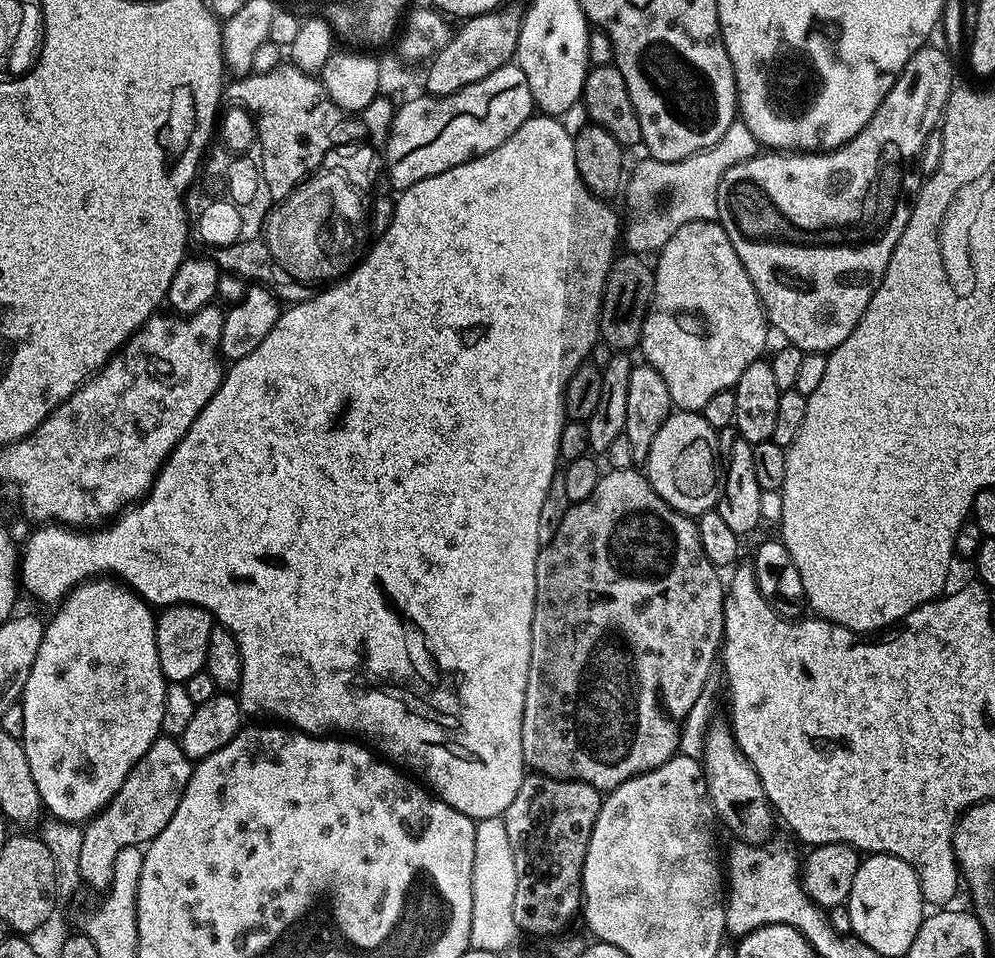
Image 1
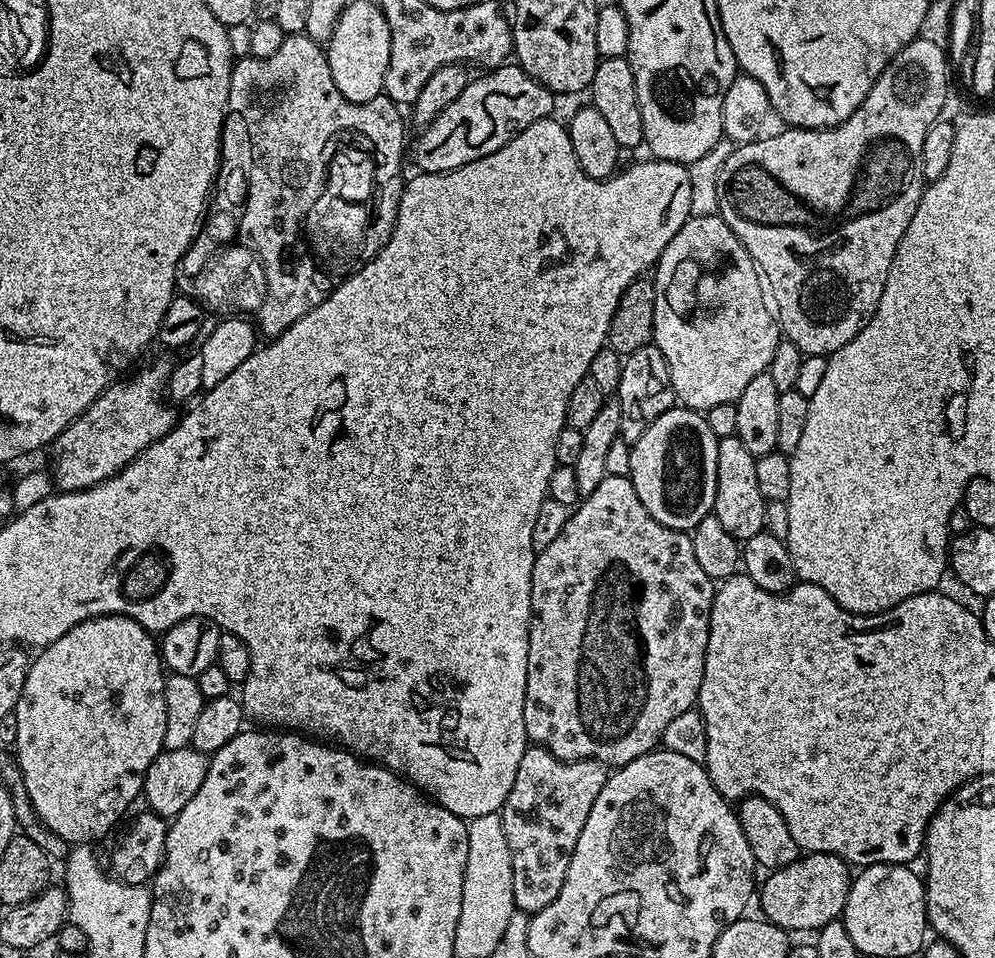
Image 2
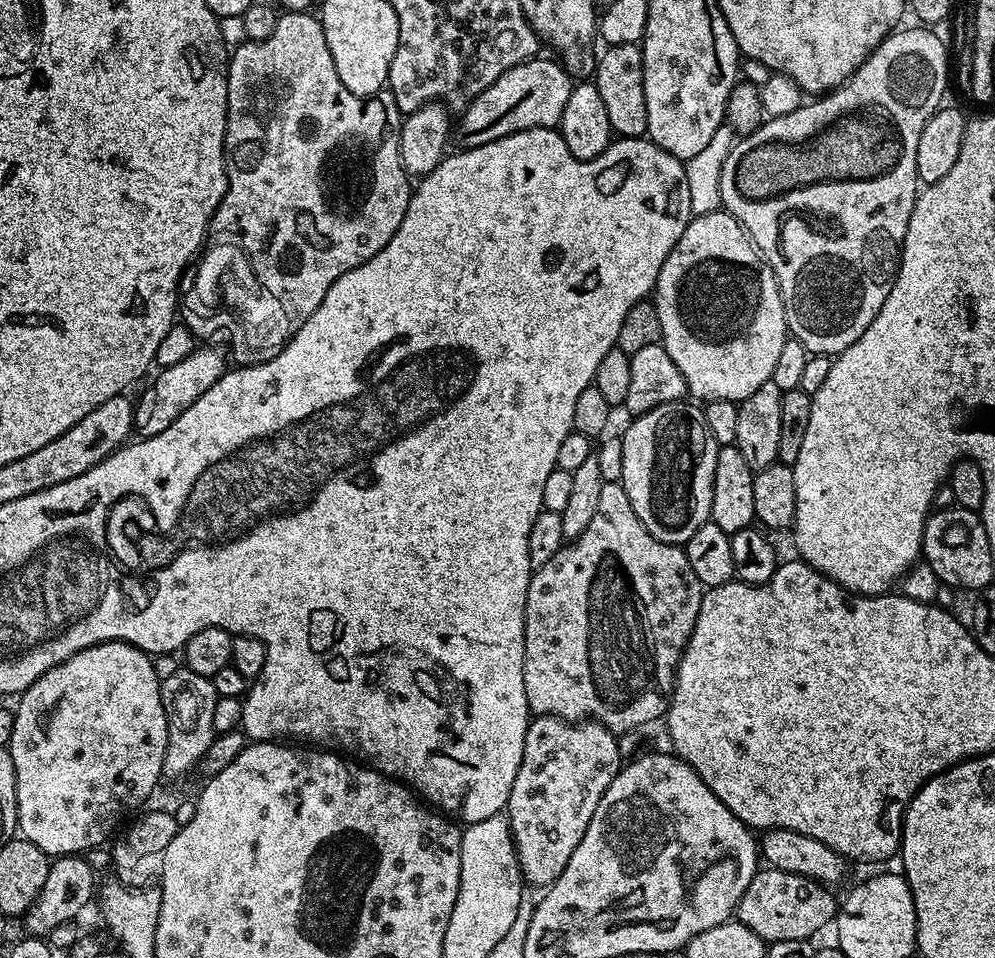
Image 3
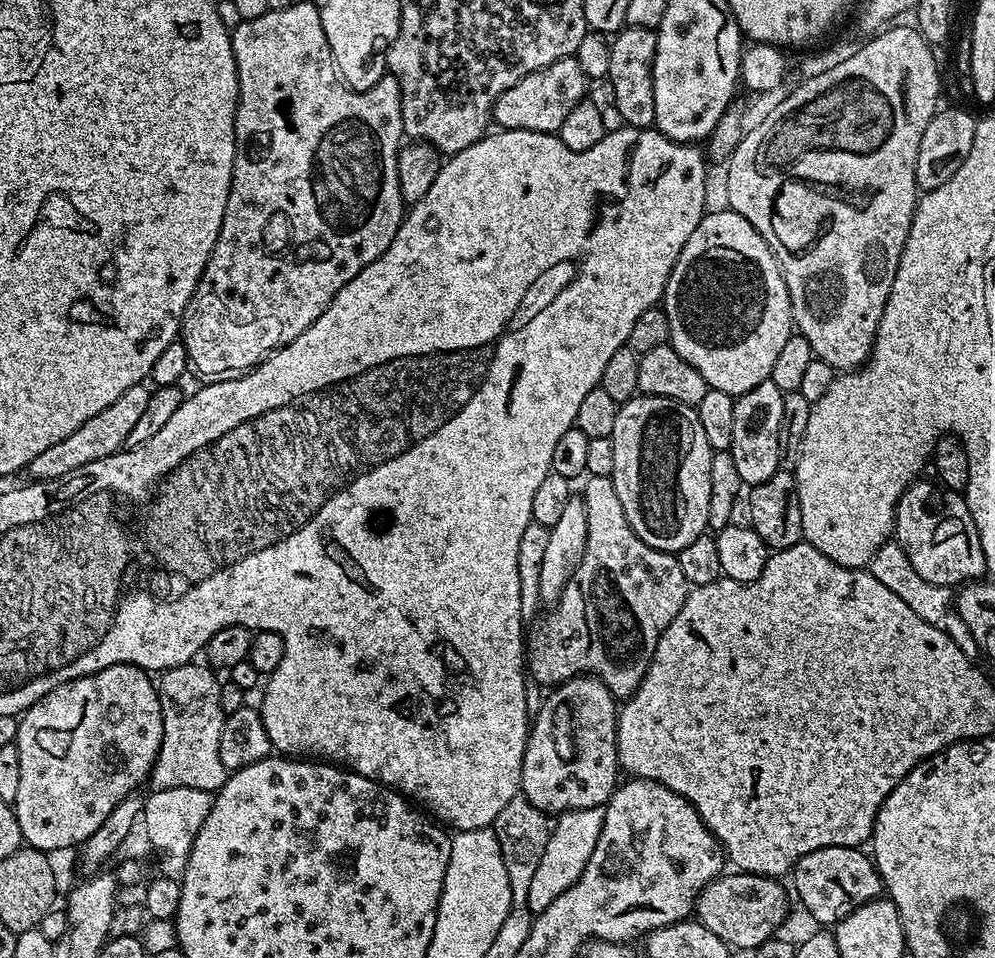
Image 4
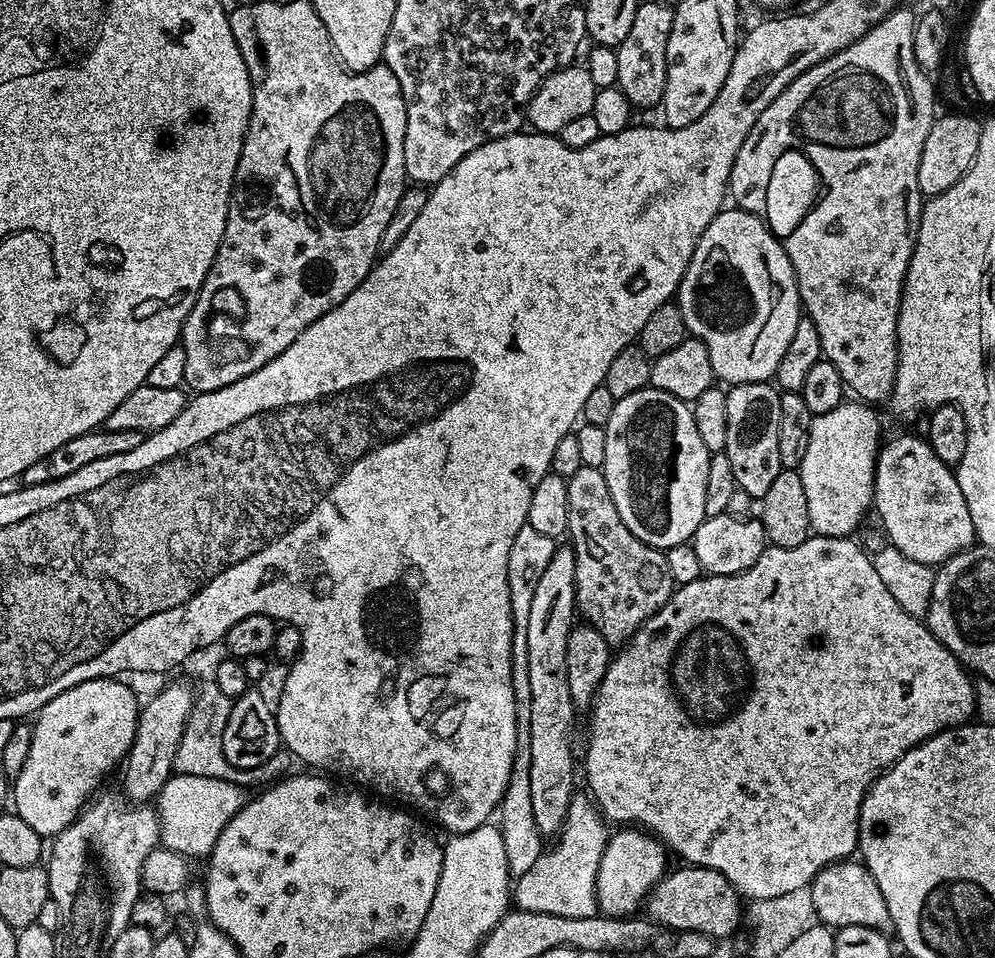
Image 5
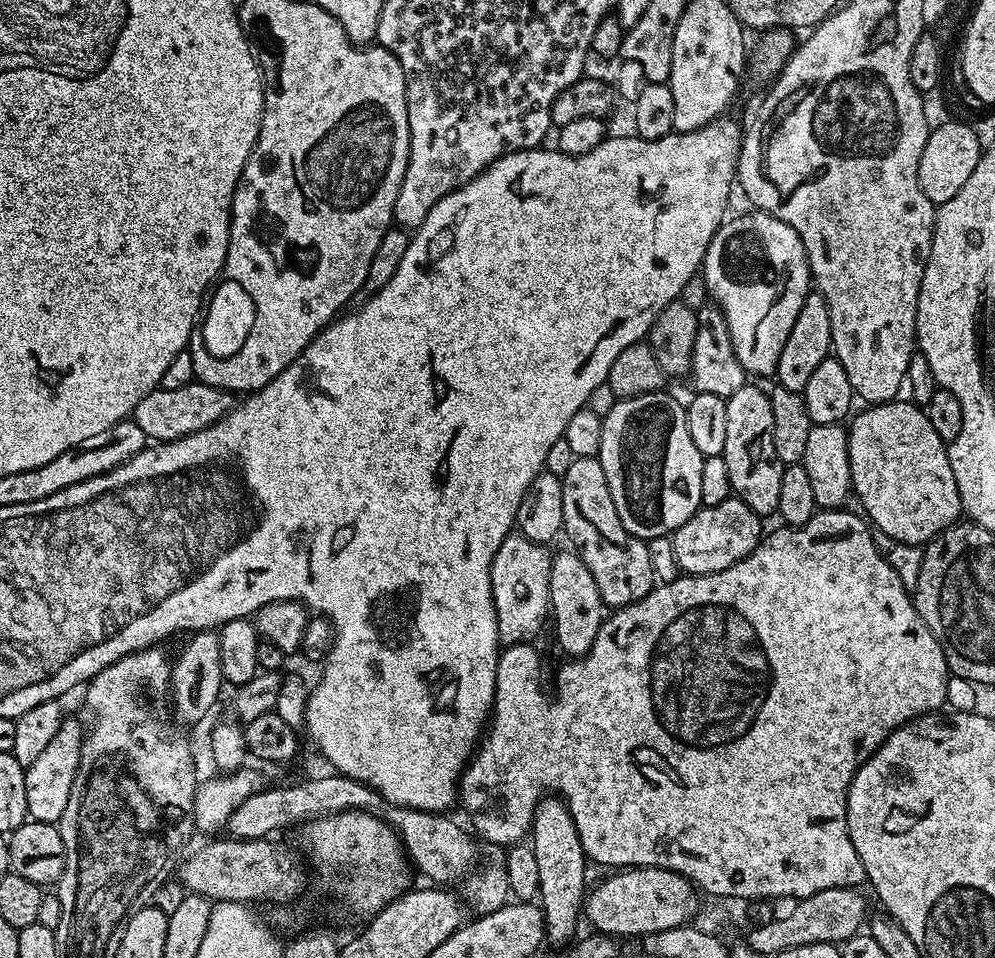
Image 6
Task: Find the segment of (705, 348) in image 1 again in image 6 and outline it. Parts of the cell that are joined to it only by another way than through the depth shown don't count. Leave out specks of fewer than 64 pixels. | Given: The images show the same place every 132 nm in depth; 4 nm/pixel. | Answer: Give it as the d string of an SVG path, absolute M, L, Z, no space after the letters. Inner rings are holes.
M752 210L749 213L749 216L736 216L733 220L732 217L725 219L720 225L704 255L702 280L704 276L704 288L712 295L709 296L711 303L726 318L734 354L745 373L771 377L778 366L782 346L786 346L790 330L794 330L798 310L802 310L802 302L809 294L810 273L802 238L798 238L795 230L768 212Z

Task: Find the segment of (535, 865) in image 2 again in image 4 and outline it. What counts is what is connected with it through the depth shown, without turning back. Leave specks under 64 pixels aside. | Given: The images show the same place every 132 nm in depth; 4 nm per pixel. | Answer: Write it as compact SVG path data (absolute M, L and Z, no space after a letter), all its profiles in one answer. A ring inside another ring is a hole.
M587 674L557 684L549 692L528 729L520 792L545 814L607 804L618 787L616 772L621 771L616 749L617 697L597 676Z

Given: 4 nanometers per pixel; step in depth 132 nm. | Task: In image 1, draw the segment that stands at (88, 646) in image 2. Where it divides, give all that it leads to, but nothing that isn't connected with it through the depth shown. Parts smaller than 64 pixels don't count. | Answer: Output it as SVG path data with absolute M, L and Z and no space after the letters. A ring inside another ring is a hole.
M102 578L97 582L86 582L79 588L75 588L65 597L60 613L44 624L44 637L42 646L38 646L38 654L34 658L34 666L30 666L30 678L26 678L26 686L22 703L24 706L24 735L22 743L26 759L30 764L30 772L33 774L34 783L41 795L43 807L55 819L63 820L69 824L79 825L87 822L103 812L108 803L116 797L122 782L130 774L130 770L144 757L146 750L161 735L164 714L164 695L166 681L162 674L162 666L158 658L158 646L156 645L156 616L153 609L145 604L135 592L119 583L110 584L109 579Z

